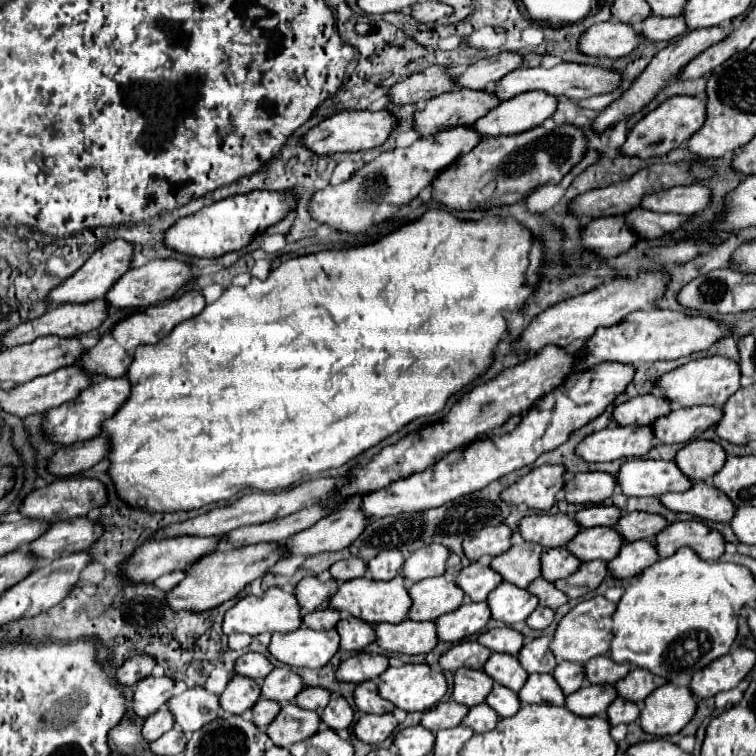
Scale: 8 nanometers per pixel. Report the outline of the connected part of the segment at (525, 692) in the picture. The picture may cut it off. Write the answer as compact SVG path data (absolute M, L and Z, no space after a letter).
M532 674L518 692L522 704L540 704L548 702L552 706L564 706L564 694L554 682L552 674Z

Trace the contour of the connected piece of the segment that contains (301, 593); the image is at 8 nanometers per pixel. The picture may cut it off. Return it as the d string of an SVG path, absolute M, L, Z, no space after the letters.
M308 576L298 582L294 594L296 594L296 600L300 602L302 614L306 614L318 608L326 608L328 600L332 598L332 594L336 594L336 590L338 590L338 584L334 580L322 582L316 576Z

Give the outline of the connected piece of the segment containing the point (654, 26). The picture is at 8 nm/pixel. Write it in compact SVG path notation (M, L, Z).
M648 16L640 28L640 36L644 40L674 40L684 32L686 32L686 24L682 16L676 16L676 18Z

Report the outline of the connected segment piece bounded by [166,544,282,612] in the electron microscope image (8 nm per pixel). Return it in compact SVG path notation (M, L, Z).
M254 544L254 546L242 546L234 550L214 550L204 554L200 560L196 560L190 570L186 572L186 578L176 584L170 592L166 592L166 602L174 612L204 612L220 606L222 602L234 598L244 586L248 586L252 580L262 578L274 562L280 560L280 546L278 544Z

